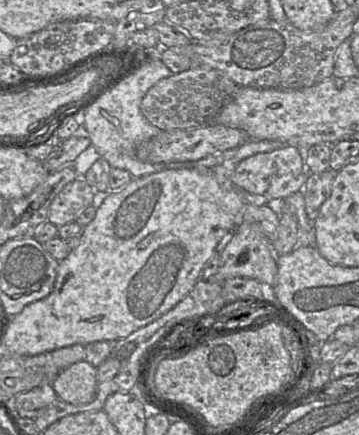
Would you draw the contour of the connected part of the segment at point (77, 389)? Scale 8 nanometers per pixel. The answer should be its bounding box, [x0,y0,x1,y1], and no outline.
[51,360,97,403]

